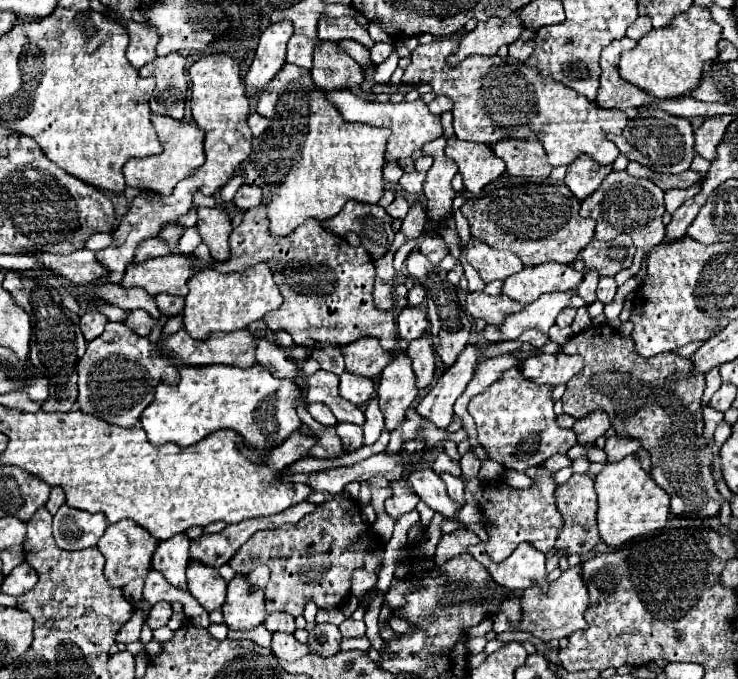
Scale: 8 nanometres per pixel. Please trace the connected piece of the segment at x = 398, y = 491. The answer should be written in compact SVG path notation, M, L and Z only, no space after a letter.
M401 479L399 481L391 481L391 489L393 489L393 495L385 501L385 511L393 519L399 519L401 515L413 511L415 505L419 503L419 497Z

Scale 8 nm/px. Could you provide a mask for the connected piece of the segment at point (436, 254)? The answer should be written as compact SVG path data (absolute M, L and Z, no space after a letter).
M423 235L421 245L419 245L419 251L421 251L433 265L439 265L439 261L447 255L445 241L443 241L443 237L439 237L439 235Z

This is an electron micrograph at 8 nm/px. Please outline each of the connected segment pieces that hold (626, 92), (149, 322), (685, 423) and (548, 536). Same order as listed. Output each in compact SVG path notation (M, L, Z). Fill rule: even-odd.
M629 37L615 39L601 53L601 77L599 77L599 93L595 103L603 109L619 109L629 117L635 117L639 107L647 105L647 101L655 101L655 97L647 97L643 89L635 89L635 85L627 85L617 73L619 55L623 49L633 49L637 41Z
M135 309L135 311L129 313L125 325L131 327L131 329L133 329L137 335L141 335L141 337L149 337L151 331L153 331L153 327L157 325L157 321L155 321L153 317L149 317L147 311L143 311L143 309Z
M601 325L601 327L591 327L591 329L587 329L587 331L579 333L579 335L573 335L565 345L561 345L561 351L563 351L565 355L581 355L583 361L585 361L585 367L583 367L583 371L579 373L579 377L573 377L573 379L567 383L567 391L565 391L563 399L561 399L561 401L563 401L563 411L565 411L567 415L575 417L575 419L581 419L581 417L585 417L585 415L591 413L591 411L605 409L605 411L611 415L611 425L617 429L617 435L629 435L629 437L639 439L641 445L653 455L653 457L651 457L651 459L653 459L651 477L655 479L655 483L657 483L659 487L663 487L663 489L673 497L671 515L683 515L683 517L697 517L697 515L699 515L699 517L713 517L713 515L717 515L717 513L719 513L719 505L721 505L721 495L719 495L719 491L717 491L717 487L715 487L715 481L713 481L713 475L711 475L711 449L707 447L707 443L705 443L705 439L703 439L703 415L701 415L701 411L699 411L699 401L701 401L701 395L703 395L703 391L705 391L705 375L687 375L689 367L679 369L681 363L675 361L675 359L683 359L683 357L677 357L675 353L661 353L661 355L655 355L655 357L645 359L645 357L639 357L639 353L635 353L633 345L627 345L627 343L633 343L631 337L623 339L623 337L619 337L617 329L613 329L613 327L609 327L609 325ZM671 373L683 373L683 377L681 377L679 381L675 381L675 383L669 383L669 381L667 381L667 375L671 375Z
M543 467L533 477L535 485L531 489L511 489L507 485L501 485L501 481L489 481L483 483L483 499L479 501L483 523L489 535L487 541L487 555L499 563L507 559L513 553L513 545L519 545L523 541L529 541L535 549L541 553L547 553L555 547L557 531L563 525L563 519L555 507L555 483L551 481L553 473L547 473Z

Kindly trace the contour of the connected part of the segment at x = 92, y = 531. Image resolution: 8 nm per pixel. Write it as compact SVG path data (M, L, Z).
M63 503L53 517L53 537L65 551L95 547L105 533L105 527L107 519L103 515L69 509L67 503Z

